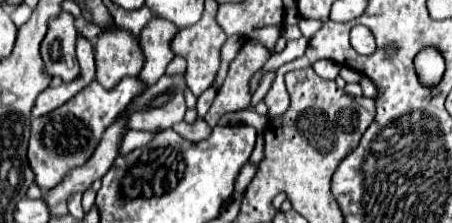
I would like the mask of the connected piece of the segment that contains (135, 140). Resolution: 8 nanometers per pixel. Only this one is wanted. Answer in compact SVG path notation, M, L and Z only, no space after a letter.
M127 131L127 135L123 135L123 141L119 145L119 153L121 155L127 155L133 149L143 147L151 139L153 139L153 135L147 135L147 131Z

